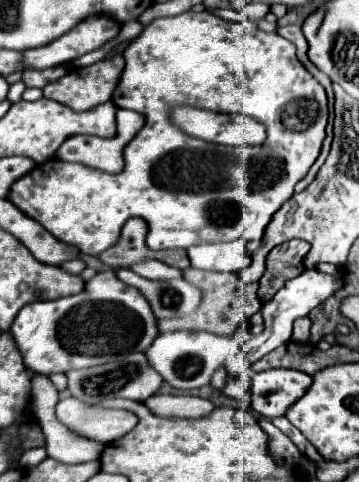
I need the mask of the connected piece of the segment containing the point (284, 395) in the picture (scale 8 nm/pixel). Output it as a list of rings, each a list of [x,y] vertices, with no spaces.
[[[265,370],[253,376],[253,410],[265,418],[285,416],[311,386],[311,376],[297,370]]]

